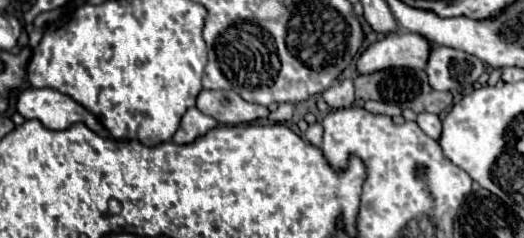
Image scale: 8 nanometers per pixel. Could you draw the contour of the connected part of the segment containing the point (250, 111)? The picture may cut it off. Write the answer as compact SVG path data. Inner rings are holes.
M201 90L197 96L197 108L215 118L219 124L245 124L259 118L267 118L269 110L259 104L243 100L233 90Z

